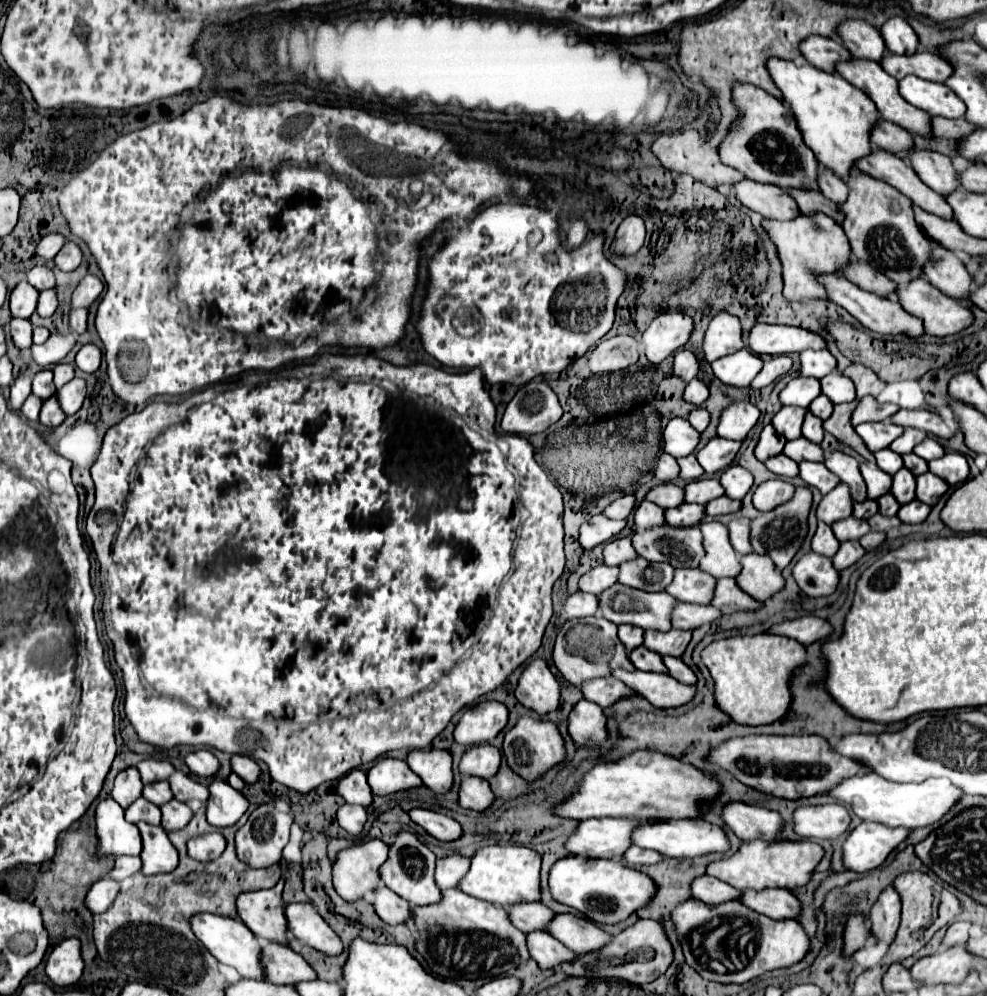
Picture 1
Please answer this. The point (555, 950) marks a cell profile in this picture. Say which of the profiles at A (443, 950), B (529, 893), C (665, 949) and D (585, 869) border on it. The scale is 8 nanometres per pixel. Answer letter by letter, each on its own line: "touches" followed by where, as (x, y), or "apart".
A: touches (526, 946)
B: apart
C: touches (565, 961)
D: apart

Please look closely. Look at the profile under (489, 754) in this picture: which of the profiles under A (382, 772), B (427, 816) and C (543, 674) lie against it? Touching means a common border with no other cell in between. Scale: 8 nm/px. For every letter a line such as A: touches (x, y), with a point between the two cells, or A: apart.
A: apart
B: apart
C: apart

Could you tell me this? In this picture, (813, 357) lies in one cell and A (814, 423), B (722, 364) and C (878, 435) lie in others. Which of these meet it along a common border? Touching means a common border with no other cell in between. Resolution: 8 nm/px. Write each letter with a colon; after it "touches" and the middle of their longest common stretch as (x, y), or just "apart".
A: apart
B: apart
C: apart

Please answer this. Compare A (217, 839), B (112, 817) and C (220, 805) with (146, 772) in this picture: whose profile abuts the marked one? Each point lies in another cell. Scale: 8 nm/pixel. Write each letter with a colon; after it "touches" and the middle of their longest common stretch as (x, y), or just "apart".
A: apart
B: apart
C: apart

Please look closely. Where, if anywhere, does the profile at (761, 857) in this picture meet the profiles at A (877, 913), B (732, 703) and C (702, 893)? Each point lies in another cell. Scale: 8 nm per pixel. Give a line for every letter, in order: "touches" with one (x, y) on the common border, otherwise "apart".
A: apart
B: apart
C: touches (723, 881)

